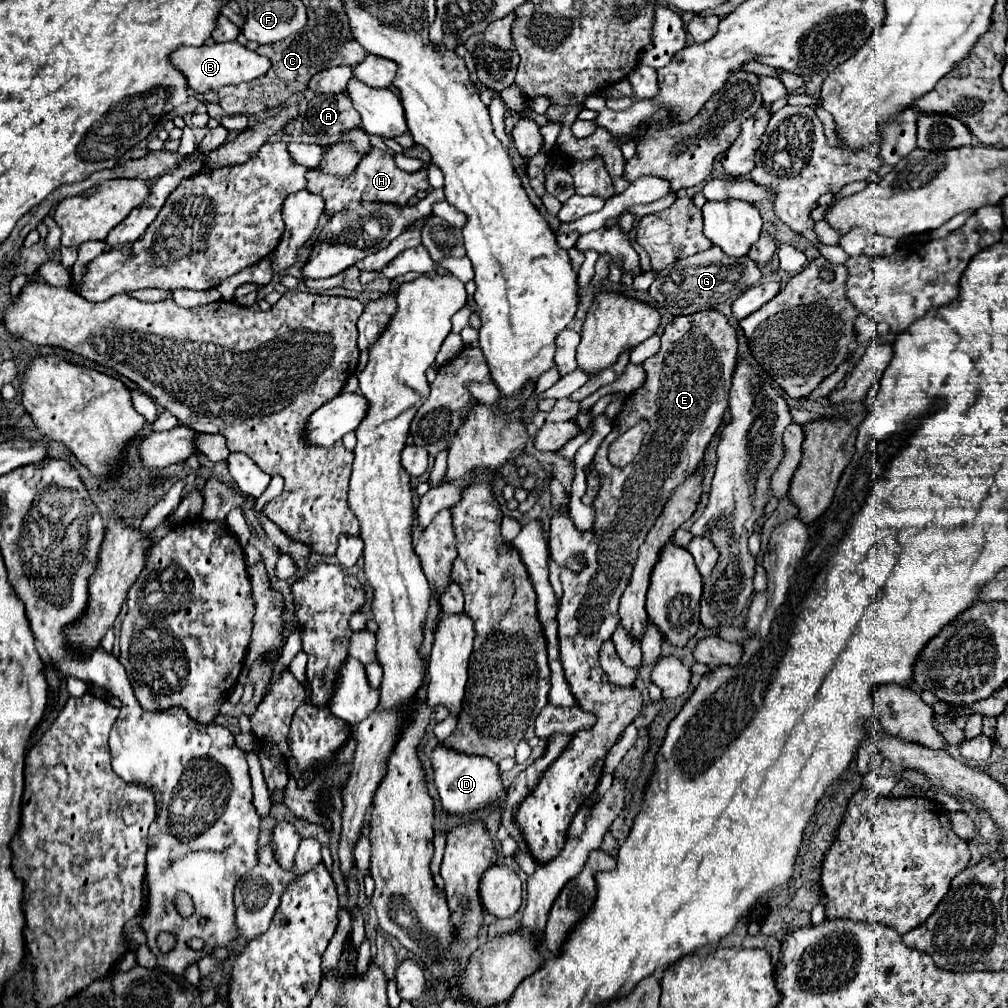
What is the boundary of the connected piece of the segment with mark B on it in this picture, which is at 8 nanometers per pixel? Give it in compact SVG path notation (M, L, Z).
M223 42L213 46L199 46L199 48L179 48L171 54L171 62L187 76L189 86L195 92L217 92L223 86L229 84L241 84L251 82L259 76L265 76L271 68L271 60L267 56L259 56L257 52L249 50L247 46L241 46L239 42Z

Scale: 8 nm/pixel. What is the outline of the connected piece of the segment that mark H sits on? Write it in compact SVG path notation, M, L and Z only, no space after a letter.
M373 146L367 154L363 154L361 162L355 166L351 176L345 176L345 178L331 176L319 168L313 168L313 170L307 170L305 178L307 178L307 190L311 194L319 194L325 200L325 214L327 218L331 218L333 214L345 210L351 202L385 202L385 204L405 206L411 196L425 192L429 188L427 168L429 168L429 162L423 162L421 170L405 172L395 164L391 154Z

